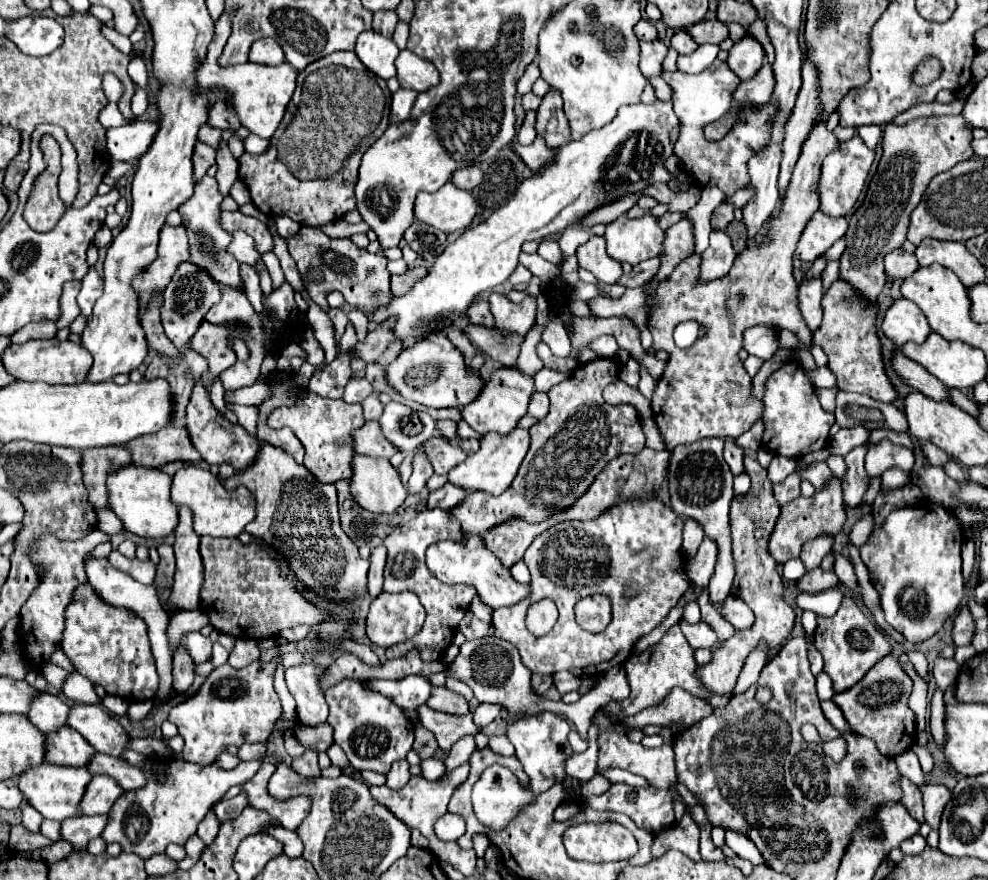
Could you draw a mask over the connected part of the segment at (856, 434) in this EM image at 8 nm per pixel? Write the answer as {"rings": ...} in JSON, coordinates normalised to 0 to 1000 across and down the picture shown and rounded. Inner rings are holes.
{"rings":[[[853,485],[847,490],[847,494],[841,497],[839,513],[843,517],[857,517],[861,510],[876,503],[878,499],[880,499],[880,490],[876,485],[863,485],[863,488]]]}

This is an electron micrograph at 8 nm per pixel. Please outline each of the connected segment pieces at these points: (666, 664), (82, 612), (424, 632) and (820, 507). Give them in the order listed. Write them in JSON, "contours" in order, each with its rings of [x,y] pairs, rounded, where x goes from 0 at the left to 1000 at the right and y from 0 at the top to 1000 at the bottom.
{"contours":[[[[681,710],[667,731],[663,731],[659,738],[645,742],[645,747],[637,747],[635,749],[635,772],[639,778],[639,792],[627,799],[616,799],[612,803],[608,803],[610,808],[614,808],[618,815],[622,817],[631,817],[635,813],[643,813],[647,808],[651,808],[653,803],[659,801],[667,801],[671,799],[671,794],[677,790],[677,785],[681,781],[689,781],[693,785],[697,785],[703,792],[710,794],[718,794],[722,788],[705,772],[705,751],[701,744],[701,738],[697,735],[691,717],[687,715],[687,710]]],[[[82,665],[76,674],[74,685],[68,690],[62,738],[70,747],[70,751],[74,753],[78,765],[88,769],[92,776],[102,778],[110,790],[122,790],[129,797],[133,797],[133,794],[149,797],[149,794],[155,794],[155,790],[159,788],[161,772],[159,772],[159,763],[157,763],[157,749],[153,742],[147,706],[131,692],[112,690],[112,688],[104,685],[90,665]]],[[[432,578],[432,581],[426,581],[420,590],[416,590],[408,599],[400,599],[390,610],[388,619],[392,622],[392,640],[390,640],[390,667],[388,669],[394,674],[418,672],[418,674],[422,674],[426,688],[432,694],[426,717],[412,731],[402,731],[402,733],[394,735],[390,742],[392,749],[408,747],[418,735],[424,735],[428,751],[444,751],[450,744],[450,740],[454,738],[454,733],[463,719],[463,710],[475,694],[475,685],[483,674],[475,665],[452,665],[452,663],[446,663],[440,653],[436,653],[430,642],[430,624],[442,615],[452,615],[452,613],[465,615],[467,608],[469,608],[467,597],[463,594],[463,590],[456,588],[454,581]]],[[[843,542],[833,558],[827,558],[821,567],[811,567],[811,569],[801,569],[790,576],[790,585],[784,594],[782,608],[778,610],[778,631],[793,642],[799,635],[809,633],[811,622],[815,615],[825,613],[831,606],[849,606],[855,594],[855,576],[853,576],[853,565],[851,565],[851,547]]]]}

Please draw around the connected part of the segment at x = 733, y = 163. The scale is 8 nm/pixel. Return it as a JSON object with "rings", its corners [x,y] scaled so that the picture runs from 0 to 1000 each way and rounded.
{"rings":[[[724,67],[714,81],[707,85],[695,85],[689,81],[675,83],[671,81],[669,88],[675,92],[675,97],[681,101],[681,124],[689,138],[689,153],[687,160],[683,163],[683,174],[689,178],[693,194],[703,203],[705,210],[724,210],[732,215],[738,224],[754,213],[758,208],[756,199],[756,183],[758,176],[766,174],[772,165],[778,163],[780,158],[780,140],[778,135],[782,133],[782,122],[774,117],[768,124],[752,124],[748,128],[746,140],[742,142],[742,149],[730,158],[730,160],[714,160],[710,153],[710,142],[716,142],[720,138],[726,138],[740,124],[740,110],[744,99],[748,97],[748,88],[738,81],[734,69]]]}

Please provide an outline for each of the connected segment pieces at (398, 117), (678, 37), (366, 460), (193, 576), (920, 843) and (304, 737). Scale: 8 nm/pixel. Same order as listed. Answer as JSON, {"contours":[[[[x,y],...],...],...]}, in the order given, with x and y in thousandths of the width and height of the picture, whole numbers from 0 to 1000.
{"contours":[[[[408,99],[402,106],[398,106],[398,115],[396,115],[396,138],[398,140],[410,138],[414,133],[420,110],[422,110],[422,103],[408,101]]],[[[689,33],[689,35],[685,35],[685,38],[681,40],[679,53],[685,56],[689,63],[697,63],[697,60],[701,60],[701,58],[705,56],[705,49],[701,47],[701,42],[699,42],[693,33]]],[[[369,517],[357,519],[355,560],[357,567],[376,583],[398,583],[412,565],[412,556],[394,522]]],[[[181,578],[181,597],[177,601],[179,658],[169,681],[173,694],[189,694],[201,690],[201,672],[205,663],[205,638],[201,631],[201,610],[195,603],[195,581]]],[[[928,947],[928,949],[924,949],[922,953],[916,953],[914,958],[912,958],[912,967],[916,969],[916,972],[928,972],[928,969],[932,969],[936,965],[936,951],[932,951],[932,947]]],[[[331,822],[323,824],[323,826],[317,826],[317,828],[303,824],[303,831],[299,833],[299,838],[303,840],[303,844],[309,851],[319,851],[319,853],[331,853],[333,847],[337,844],[335,828],[333,828]]]]}

